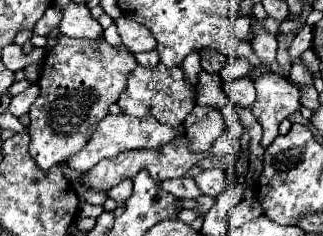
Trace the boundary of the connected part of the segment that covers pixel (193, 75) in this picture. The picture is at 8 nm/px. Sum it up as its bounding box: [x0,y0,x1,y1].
[181,52,203,86]

